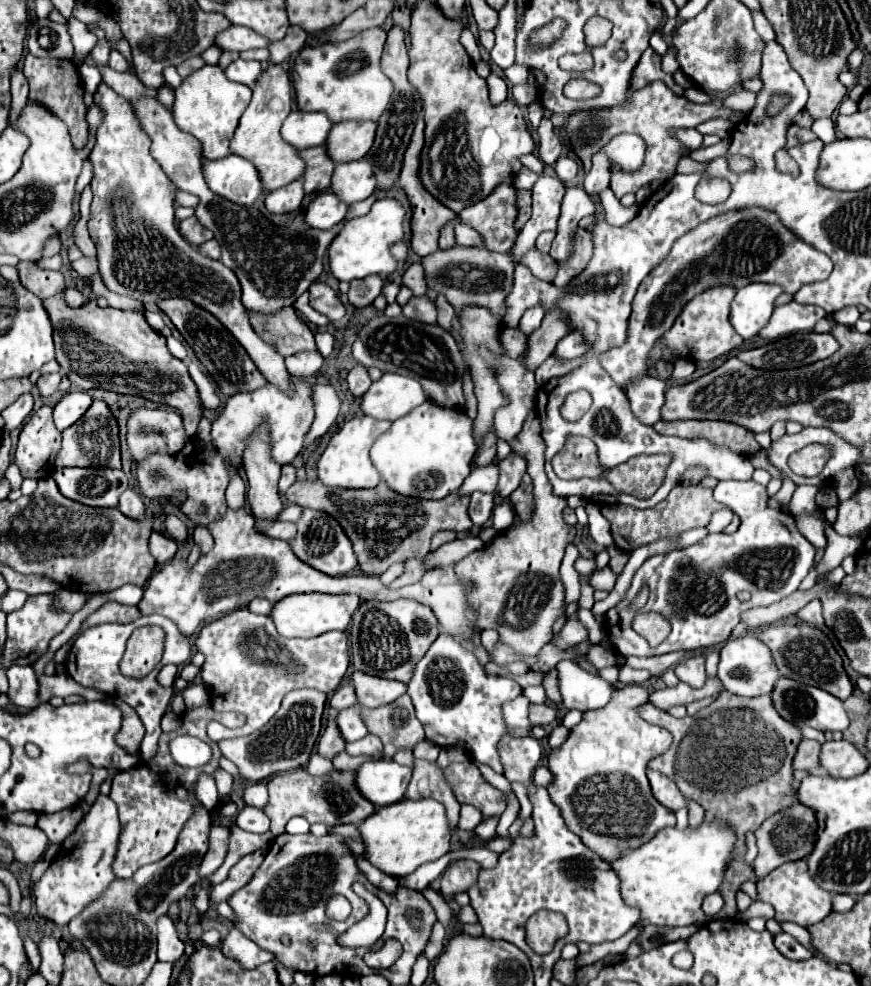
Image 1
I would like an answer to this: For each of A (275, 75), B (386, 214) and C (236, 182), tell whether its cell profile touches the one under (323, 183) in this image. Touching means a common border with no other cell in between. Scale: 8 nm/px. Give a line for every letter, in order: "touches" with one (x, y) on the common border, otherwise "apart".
A: touches (302, 162)
B: apart
C: apart

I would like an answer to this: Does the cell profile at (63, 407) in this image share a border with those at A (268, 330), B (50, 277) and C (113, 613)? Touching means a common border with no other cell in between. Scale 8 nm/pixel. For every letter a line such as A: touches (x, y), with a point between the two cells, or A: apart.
A: apart
B: apart
C: apart

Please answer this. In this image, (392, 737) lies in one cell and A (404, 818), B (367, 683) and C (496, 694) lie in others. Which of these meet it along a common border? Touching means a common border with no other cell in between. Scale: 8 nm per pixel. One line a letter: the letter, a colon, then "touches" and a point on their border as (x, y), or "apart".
A: apart
B: touches (386, 703)
C: touches (416, 715)

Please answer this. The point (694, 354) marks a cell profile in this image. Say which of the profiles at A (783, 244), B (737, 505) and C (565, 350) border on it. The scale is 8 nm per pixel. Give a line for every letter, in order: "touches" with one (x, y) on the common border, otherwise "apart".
A: touches (696, 295)
B: apart
C: apart

